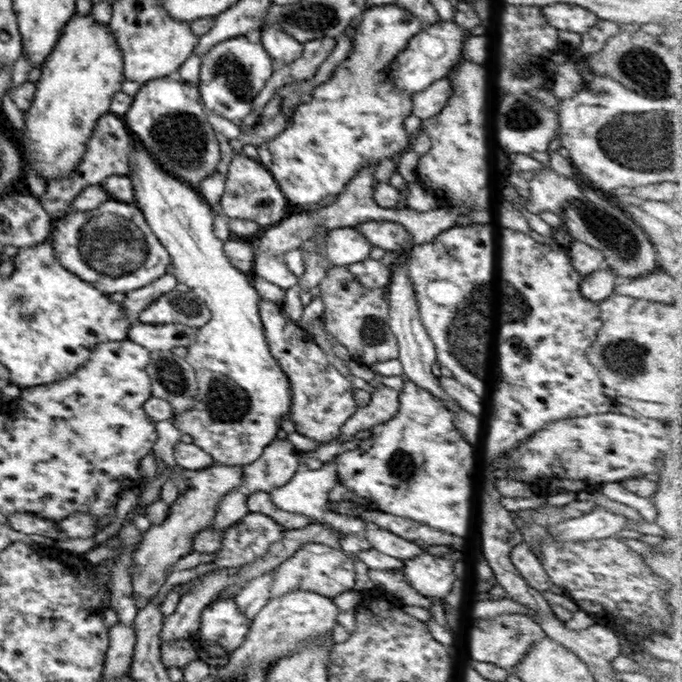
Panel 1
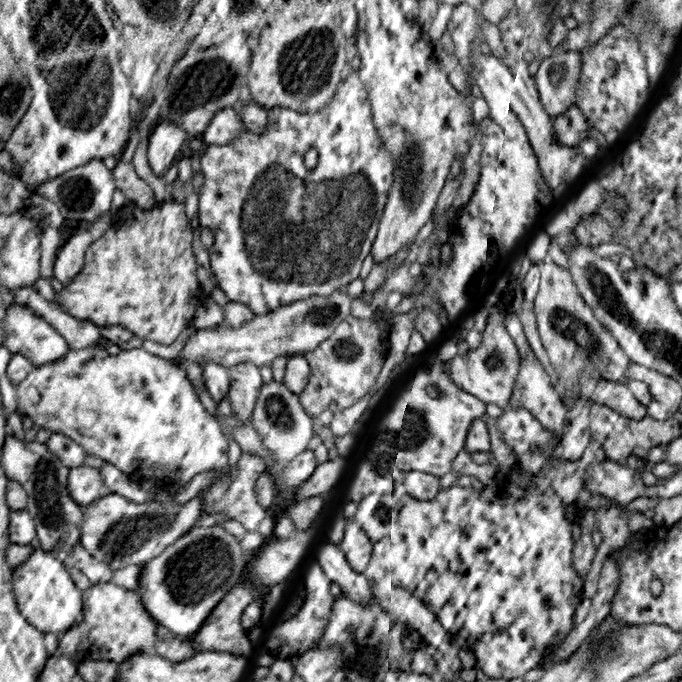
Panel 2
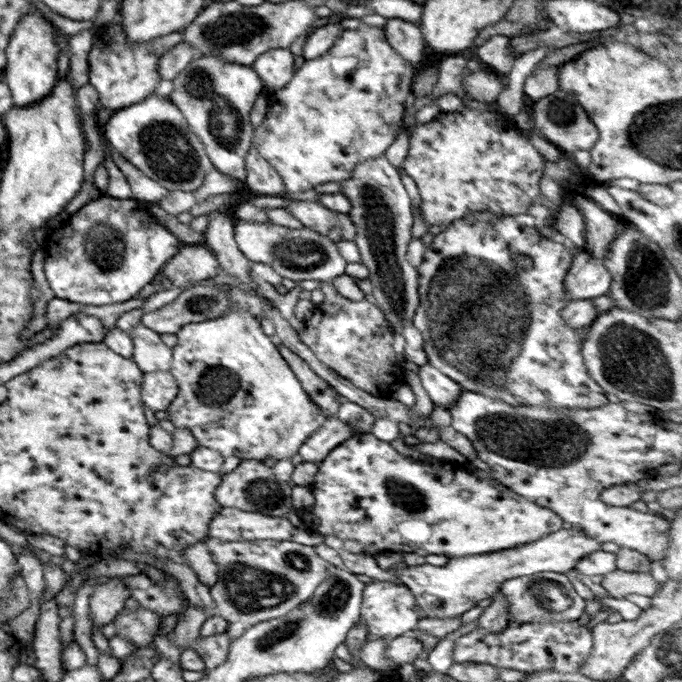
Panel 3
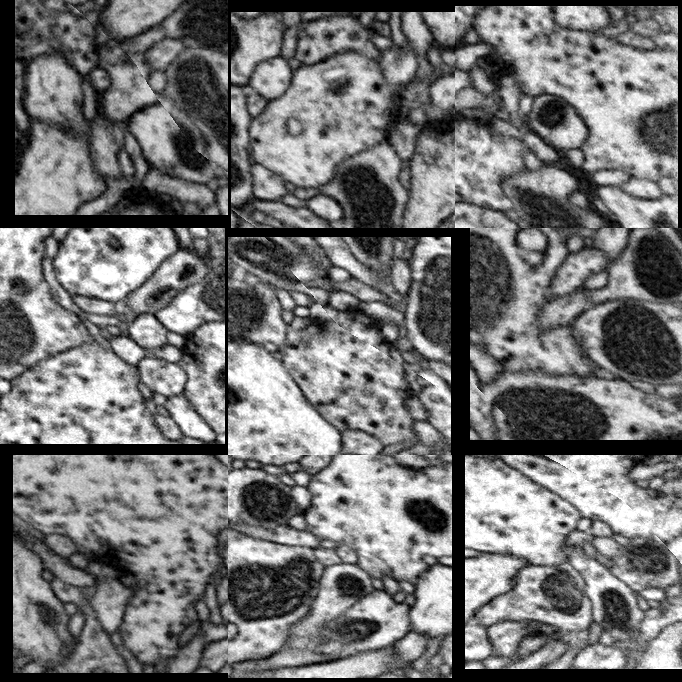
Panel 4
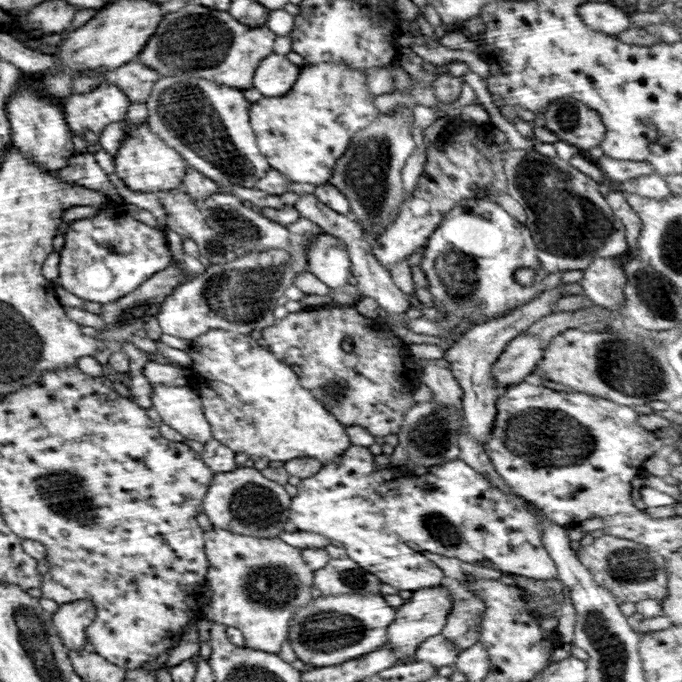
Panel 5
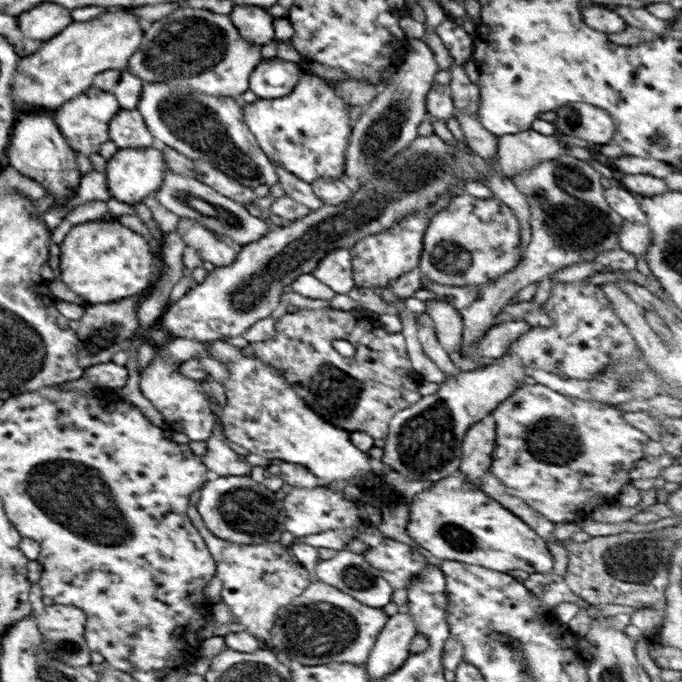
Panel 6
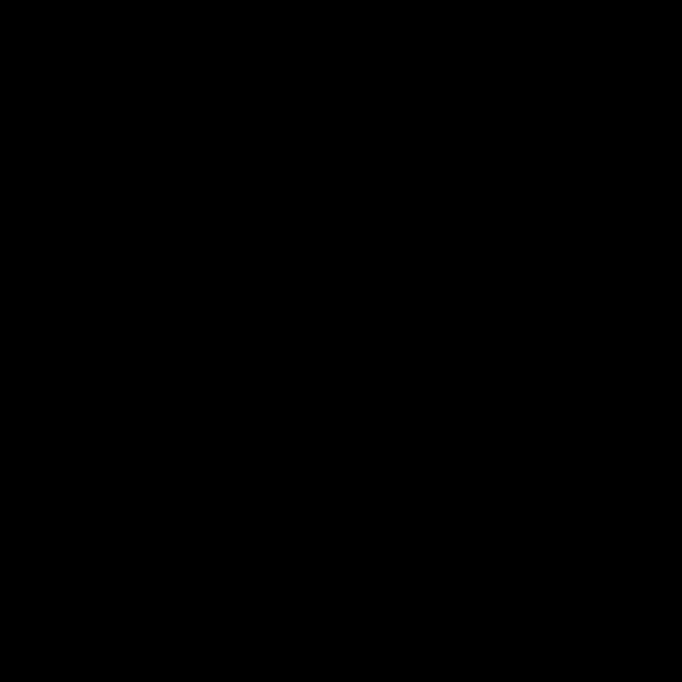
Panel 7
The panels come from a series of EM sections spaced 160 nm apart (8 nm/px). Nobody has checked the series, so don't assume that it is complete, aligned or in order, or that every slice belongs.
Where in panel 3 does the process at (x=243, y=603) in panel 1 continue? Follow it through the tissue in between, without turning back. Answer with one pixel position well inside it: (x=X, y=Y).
(x=214, y=650)

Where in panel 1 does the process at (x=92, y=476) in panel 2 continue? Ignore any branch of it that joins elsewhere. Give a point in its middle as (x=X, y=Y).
(x=283, y=47)

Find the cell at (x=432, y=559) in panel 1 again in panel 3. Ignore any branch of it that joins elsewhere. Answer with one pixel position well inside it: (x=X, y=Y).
(x=389, y=609)

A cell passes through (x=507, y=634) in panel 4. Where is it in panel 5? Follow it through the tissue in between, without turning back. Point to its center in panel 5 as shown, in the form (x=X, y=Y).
(x=474, y=663)

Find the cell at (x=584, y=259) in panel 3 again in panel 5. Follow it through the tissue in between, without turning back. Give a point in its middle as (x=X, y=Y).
(x=471, y=360)

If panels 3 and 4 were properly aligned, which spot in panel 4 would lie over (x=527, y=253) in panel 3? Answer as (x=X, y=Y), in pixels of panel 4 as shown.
(x=535, y=232)

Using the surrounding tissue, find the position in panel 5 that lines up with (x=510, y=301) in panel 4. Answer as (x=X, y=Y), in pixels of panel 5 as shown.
(x=502, y=322)

